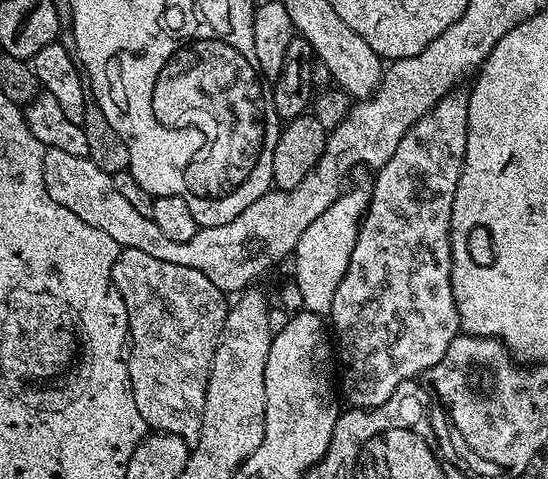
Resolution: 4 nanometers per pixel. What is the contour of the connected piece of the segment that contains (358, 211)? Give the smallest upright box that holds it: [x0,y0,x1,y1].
[293,185,371,314]

